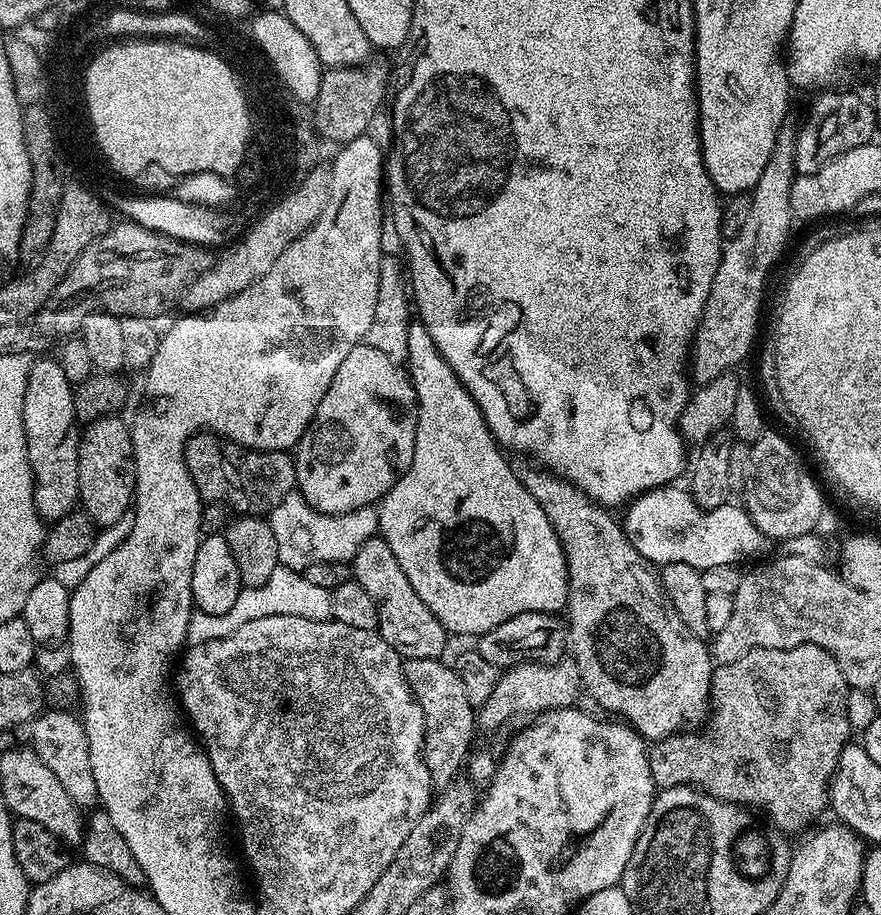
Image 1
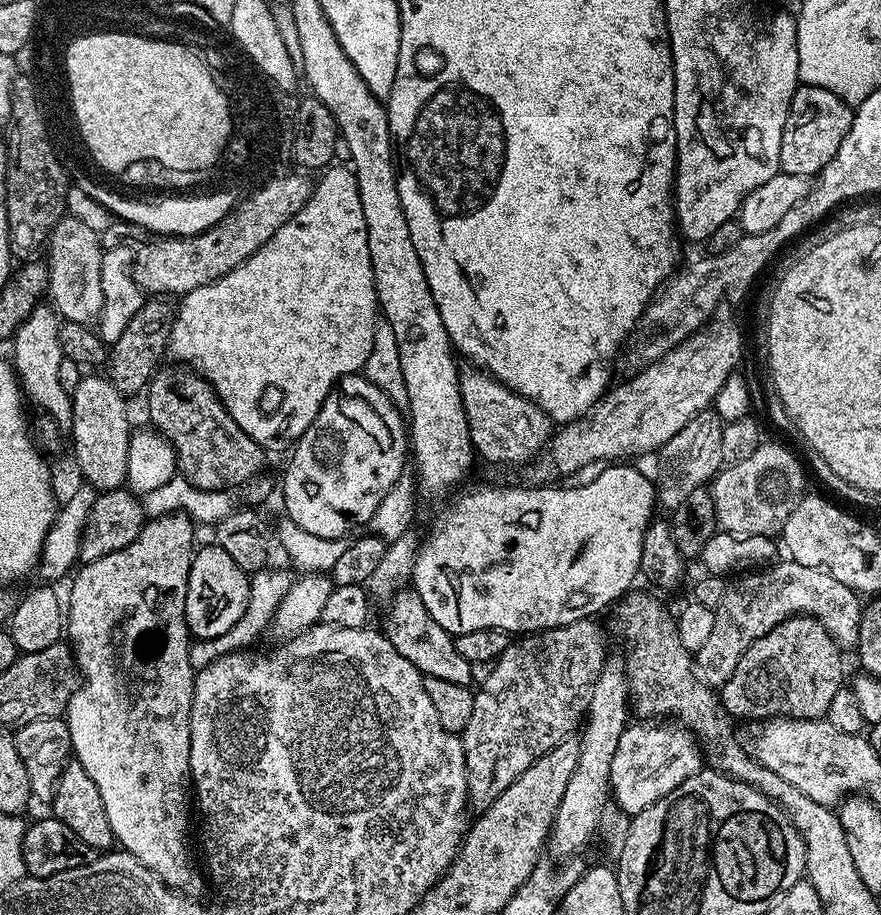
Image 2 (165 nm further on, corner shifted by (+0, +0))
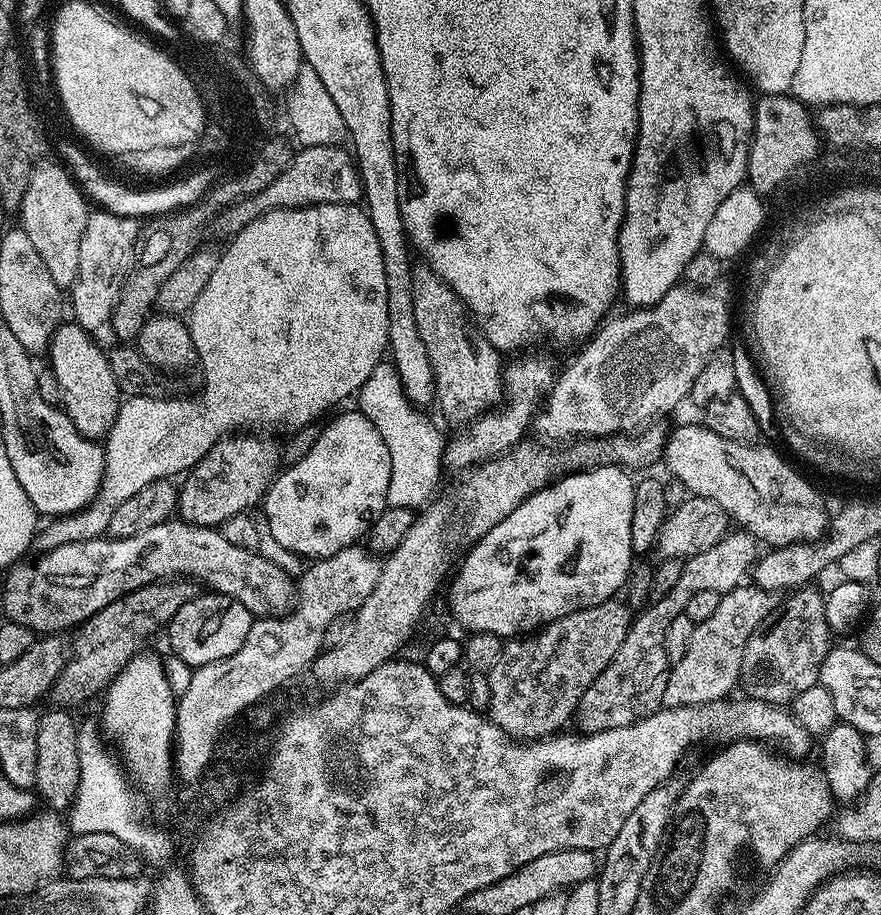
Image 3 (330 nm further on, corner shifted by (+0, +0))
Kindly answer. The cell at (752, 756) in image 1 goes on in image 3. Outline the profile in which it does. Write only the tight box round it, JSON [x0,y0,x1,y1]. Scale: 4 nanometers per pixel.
[740,587,834,706]

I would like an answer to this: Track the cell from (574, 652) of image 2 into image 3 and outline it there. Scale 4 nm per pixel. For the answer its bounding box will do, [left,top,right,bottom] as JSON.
[486,598,633,742]

